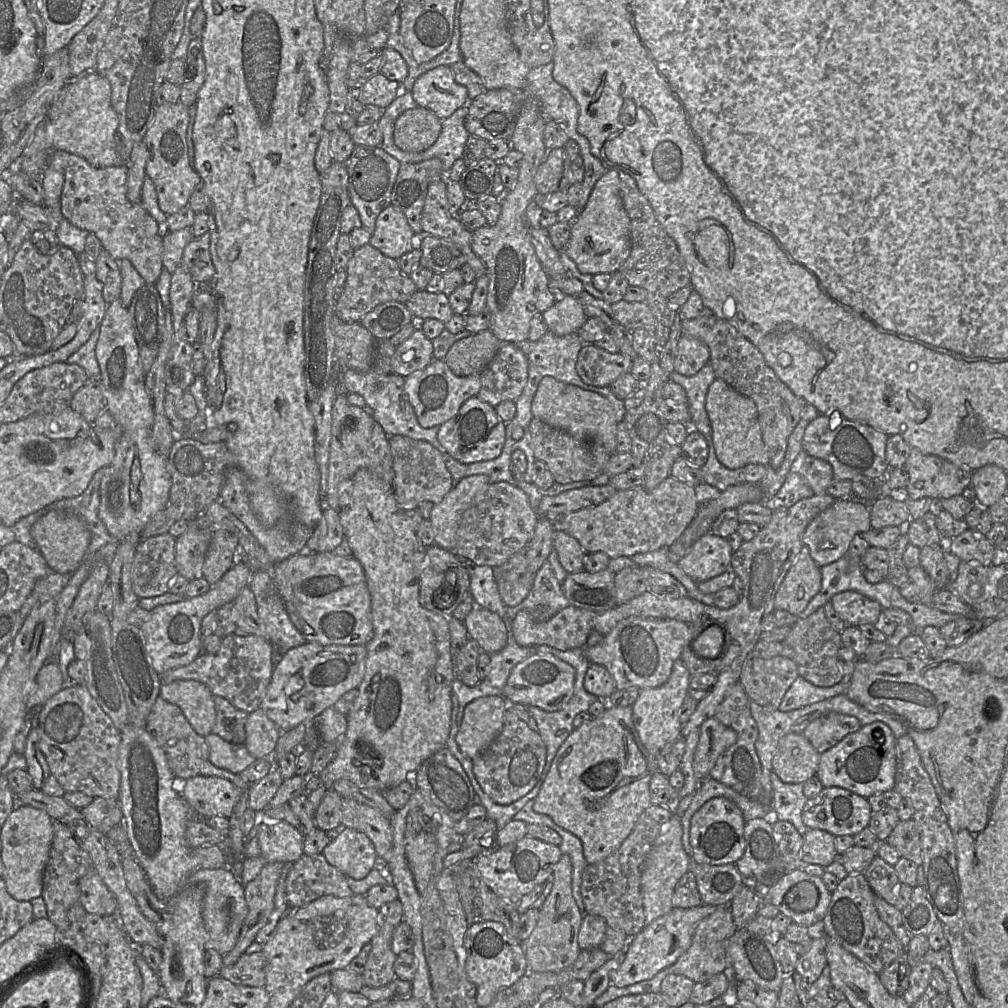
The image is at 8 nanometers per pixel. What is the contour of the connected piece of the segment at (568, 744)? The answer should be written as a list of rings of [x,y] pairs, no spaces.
[[[632,705],[612,707],[574,728],[558,749],[540,791],[533,800],[533,811],[545,814],[563,829],[577,836],[588,864],[597,863],[619,848],[651,803],[649,783],[658,770],[660,750],[648,750],[640,741],[632,722]]]

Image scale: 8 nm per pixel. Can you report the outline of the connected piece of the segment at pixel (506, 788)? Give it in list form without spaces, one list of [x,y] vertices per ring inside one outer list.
[[[506,709],[501,733],[473,760],[473,773],[487,796],[497,804],[509,805],[535,787],[545,762],[546,747],[539,733],[531,730],[526,722]]]

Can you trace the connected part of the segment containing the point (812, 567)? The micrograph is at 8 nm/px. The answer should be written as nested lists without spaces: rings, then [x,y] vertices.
[[[803,546],[788,570],[775,595],[774,607],[793,615],[800,615],[810,600],[820,591],[821,570]]]

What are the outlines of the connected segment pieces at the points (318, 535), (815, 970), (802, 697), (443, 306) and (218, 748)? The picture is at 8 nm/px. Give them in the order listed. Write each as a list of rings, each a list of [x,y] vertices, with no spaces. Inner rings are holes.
[[[331,508],[323,509],[319,525],[298,554],[333,553],[343,538],[344,531],[337,512]]]
[[[822,923],[820,932],[808,936],[812,937],[811,946],[805,954],[799,956],[795,967],[795,973],[800,976],[801,988],[804,991],[807,991],[819,978],[827,965],[826,935],[822,931]]]
[[[798,676],[785,693],[778,709],[782,712],[789,712],[840,694],[846,694],[848,686],[849,678],[843,678],[841,682],[831,687],[818,687]]]
[[[426,290],[416,291],[404,305],[413,317],[422,319],[437,319],[448,322],[454,315],[448,296],[444,293],[429,293]]]
[[[212,733],[205,737],[205,741],[209,747],[209,760],[217,768],[240,774],[255,761],[244,744],[229,743]]]

